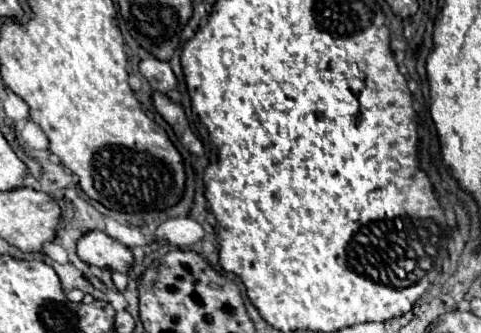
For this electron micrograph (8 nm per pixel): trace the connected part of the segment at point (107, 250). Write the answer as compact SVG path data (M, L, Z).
M91 231L85 233L77 241L77 255L81 261L87 265L99 267L99 269L109 269L109 271L119 271L119 273L129 273L133 265L133 253L119 241L111 239L103 231Z

